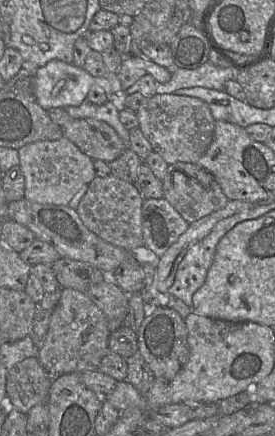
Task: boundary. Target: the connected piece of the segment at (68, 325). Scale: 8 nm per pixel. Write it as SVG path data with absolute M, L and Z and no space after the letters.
M62 288L60 299L51 313L46 338L39 348L36 358L51 379L56 379L65 374L96 371L102 358L109 352L109 335L108 319L92 301L82 292L72 288Z

